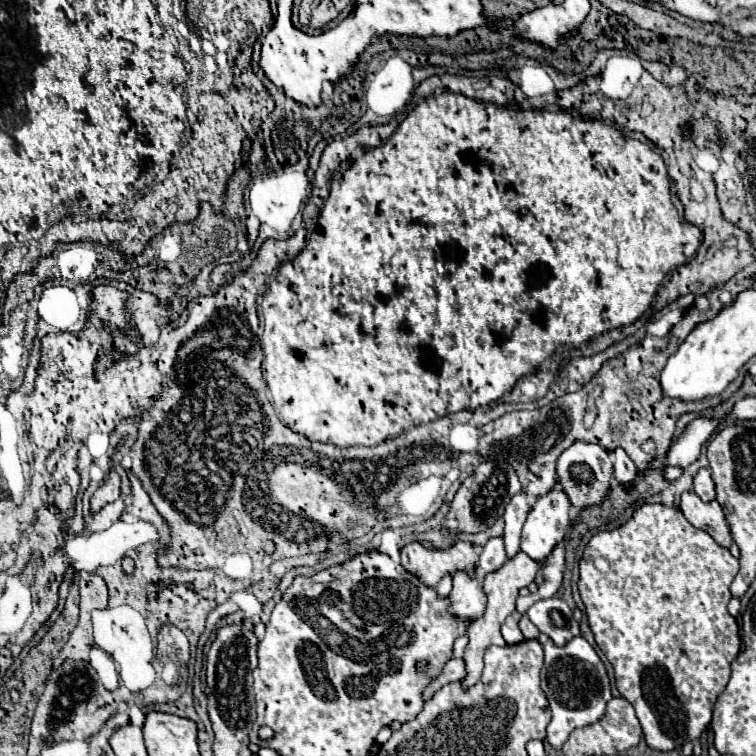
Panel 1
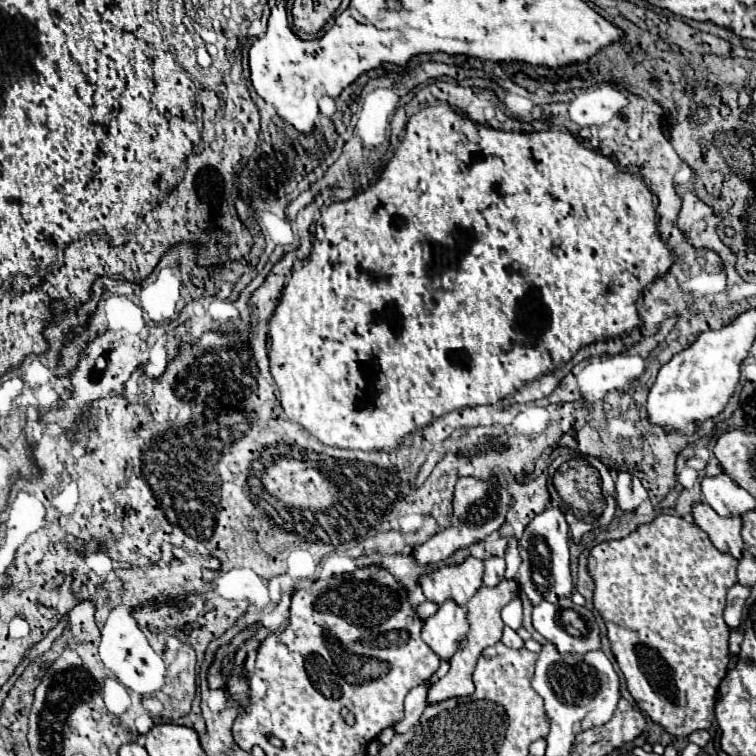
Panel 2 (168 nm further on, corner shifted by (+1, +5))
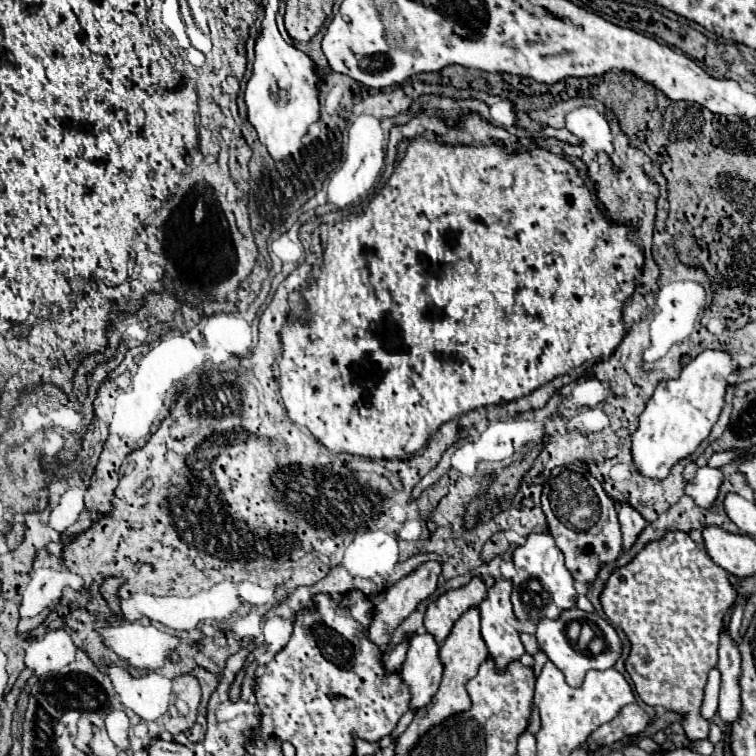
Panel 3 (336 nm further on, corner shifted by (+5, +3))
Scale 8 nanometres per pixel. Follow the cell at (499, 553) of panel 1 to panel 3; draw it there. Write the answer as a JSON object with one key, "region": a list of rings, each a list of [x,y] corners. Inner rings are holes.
{"region":[[[498,578],[488,586],[488,596],[480,604],[482,616],[482,638],[488,646],[490,658],[496,662],[498,670],[524,654],[524,646],[514,628],[514,612],[510,602],[512,582]]]}

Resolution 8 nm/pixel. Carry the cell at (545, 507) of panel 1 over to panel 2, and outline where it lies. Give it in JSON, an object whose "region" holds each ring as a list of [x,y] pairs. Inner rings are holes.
{"region":[[[548,506],[538,514],[524,530],[518,550],[522,556],[522,566],[518,570],[520,590],[528,596],[530,604],[536,606],[540,600],[558,602],[560,598],[570,598],[574,584],[570,576],[570,552],[568,552],[568,524],[564,514],[556,506]]]}

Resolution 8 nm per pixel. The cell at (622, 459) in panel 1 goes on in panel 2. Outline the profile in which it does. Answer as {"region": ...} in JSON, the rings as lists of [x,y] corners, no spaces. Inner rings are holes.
{"region":[[[618,472],[618,476],[616,476],[618,508],[624,512],[636,512],[640,508],[640,504],[646,500],[648,500],[648,492],[642,486],[642,482],[638,482],[638,478],[634,478],[628,472]]]}

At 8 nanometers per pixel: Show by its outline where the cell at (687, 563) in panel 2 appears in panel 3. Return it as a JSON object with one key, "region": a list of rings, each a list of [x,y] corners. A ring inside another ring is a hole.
{"region":[[[670,530],[664,538],[646,544],[632,562],[622,568],[614,568],[600,594],[600,604],[614,628],[620,628],[630,640],[630,654],[624,662],[638,696],[648,706],[662,706],[676,712],[682,718],[688,740],[704,740],[708,736],[710,722],[702,718],[702,698],[710,668],[718,664],[718,634],[724,626],[724,616],[734,604],[736,588],[730,582],[730,574],[714,564],[704,548],[700,548],[686,532]]]}

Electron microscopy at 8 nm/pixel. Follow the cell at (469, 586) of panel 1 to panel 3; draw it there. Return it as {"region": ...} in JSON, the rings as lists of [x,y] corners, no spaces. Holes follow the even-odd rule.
{"region":[[[430,632],[416,634],[410,640],[406,660],[402,664],[402,680],[412,690],[410,706],[414,710],[424,708],[438,690],[442,678],[442,660],[438,660],[440,644]]]}

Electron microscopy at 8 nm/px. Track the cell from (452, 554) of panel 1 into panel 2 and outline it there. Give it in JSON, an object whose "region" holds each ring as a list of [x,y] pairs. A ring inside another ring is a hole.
{"region":[[[466,558],[466,562],[458,566],[440,568],[434,574],[424,574],[420,578],[420,586],[430,602],[444,604],[446,600],[454,600],[458,606],[466,606],[466,602],[482,586],[482,574],[482,560]]]}

